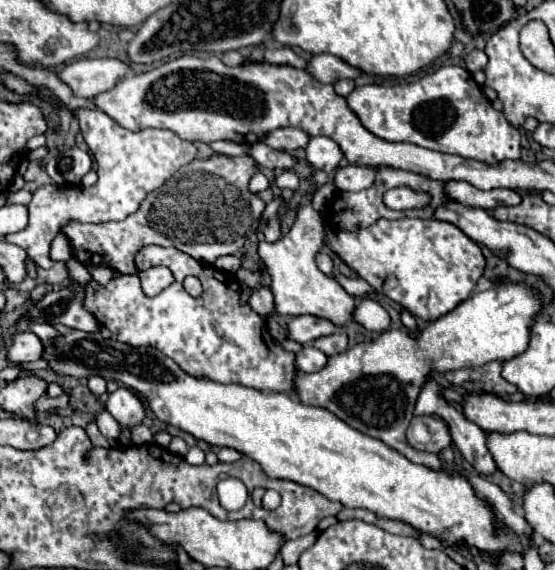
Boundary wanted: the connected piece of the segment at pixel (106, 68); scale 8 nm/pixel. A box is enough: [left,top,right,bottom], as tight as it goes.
[58,59,130,97]

